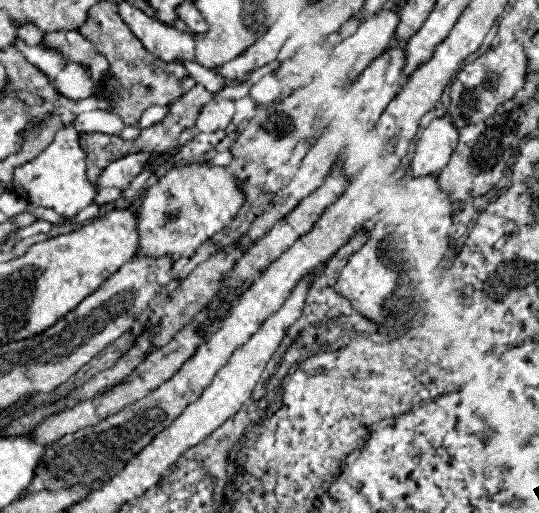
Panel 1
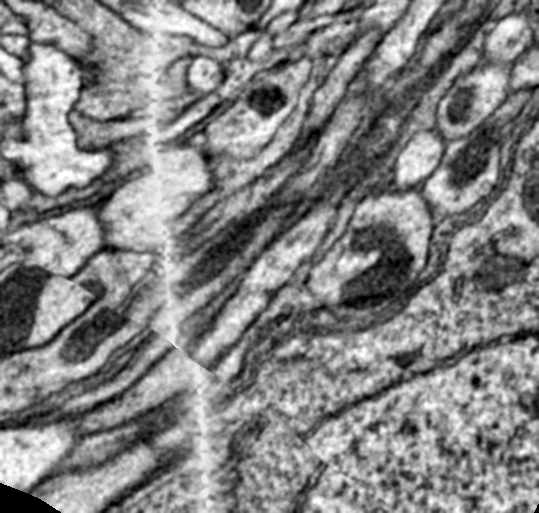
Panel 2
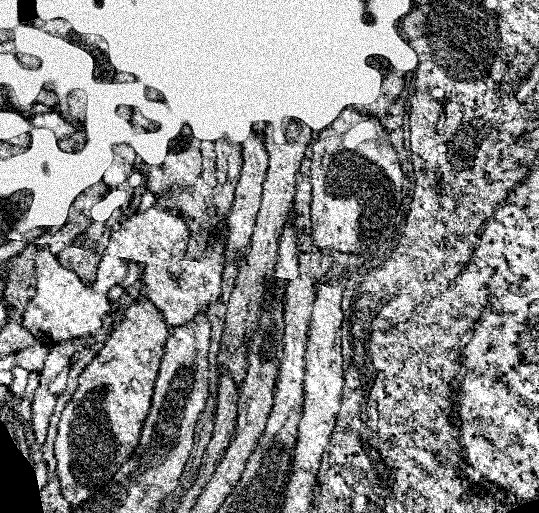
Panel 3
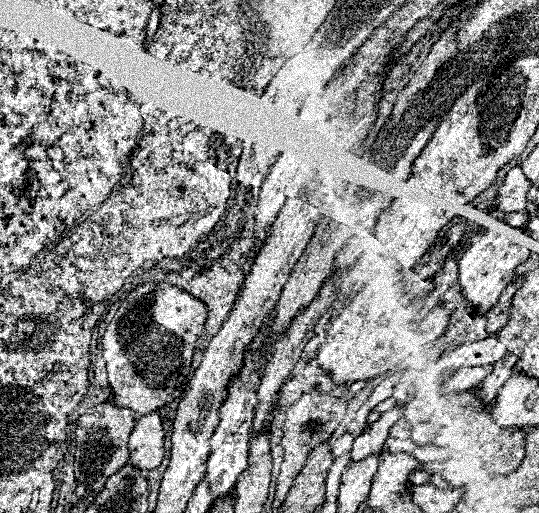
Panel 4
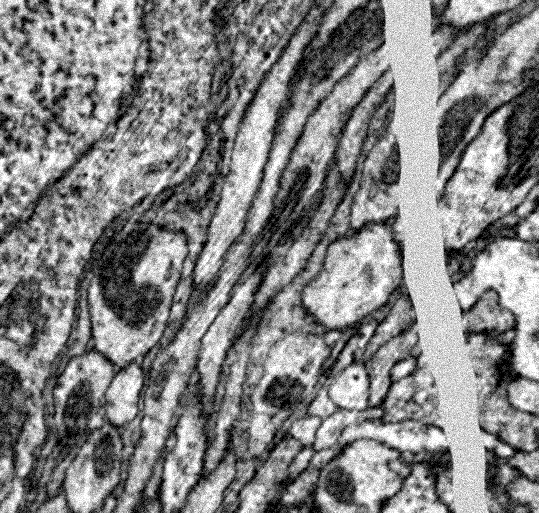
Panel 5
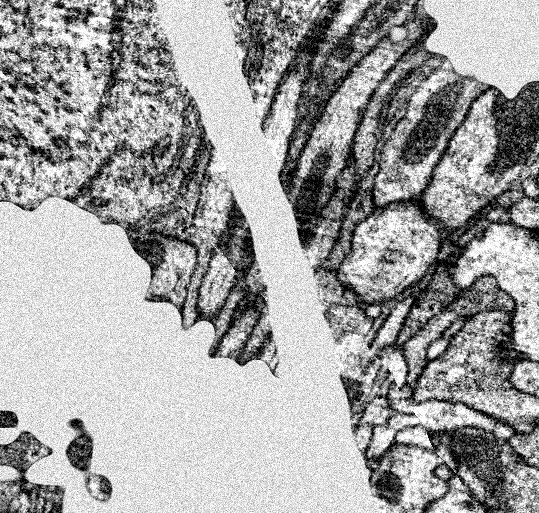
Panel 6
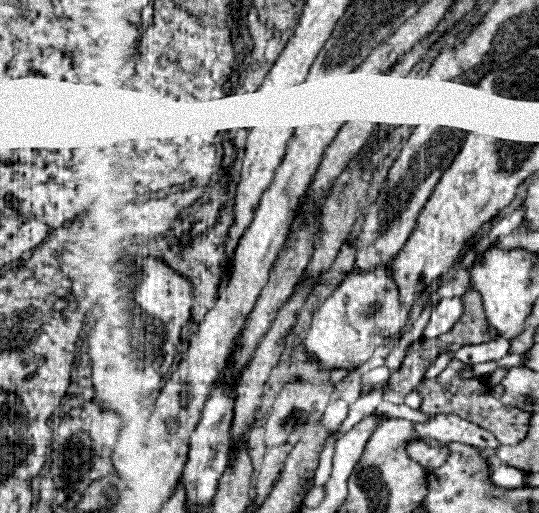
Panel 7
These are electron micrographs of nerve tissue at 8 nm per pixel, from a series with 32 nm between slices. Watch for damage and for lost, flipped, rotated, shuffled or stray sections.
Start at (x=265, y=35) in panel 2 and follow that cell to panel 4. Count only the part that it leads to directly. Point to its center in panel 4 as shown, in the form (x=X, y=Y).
(x=343, y=445)

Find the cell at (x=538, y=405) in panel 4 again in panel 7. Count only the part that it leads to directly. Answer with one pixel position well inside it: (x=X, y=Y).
(x=522, y=382)

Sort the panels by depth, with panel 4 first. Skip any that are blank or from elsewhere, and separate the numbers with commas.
4, 7, 1, 3, 5, 6, 2

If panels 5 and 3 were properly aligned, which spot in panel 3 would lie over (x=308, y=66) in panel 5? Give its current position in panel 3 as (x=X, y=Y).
(x=287, y=461)

